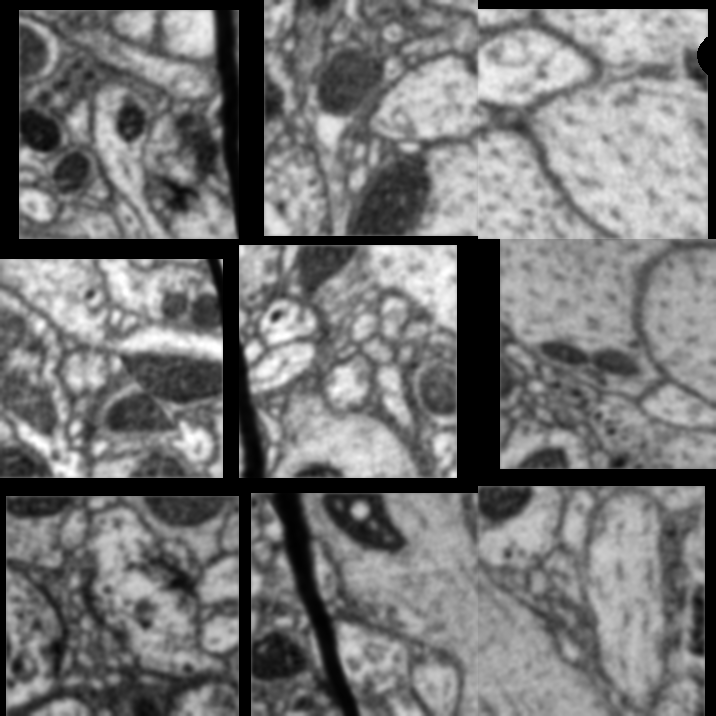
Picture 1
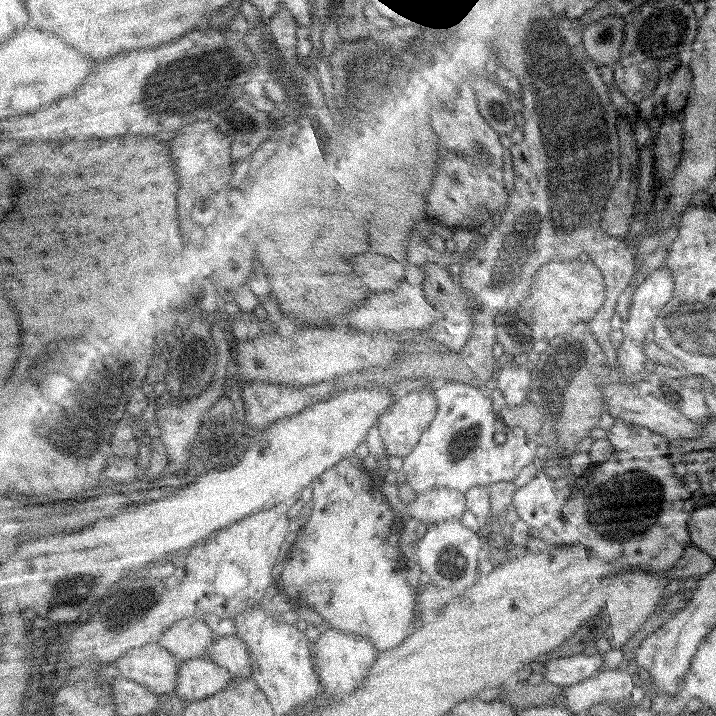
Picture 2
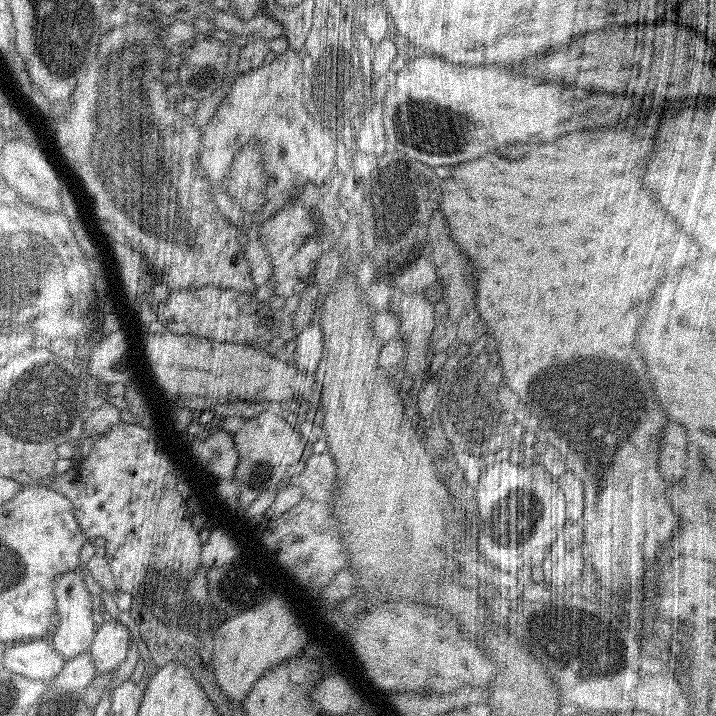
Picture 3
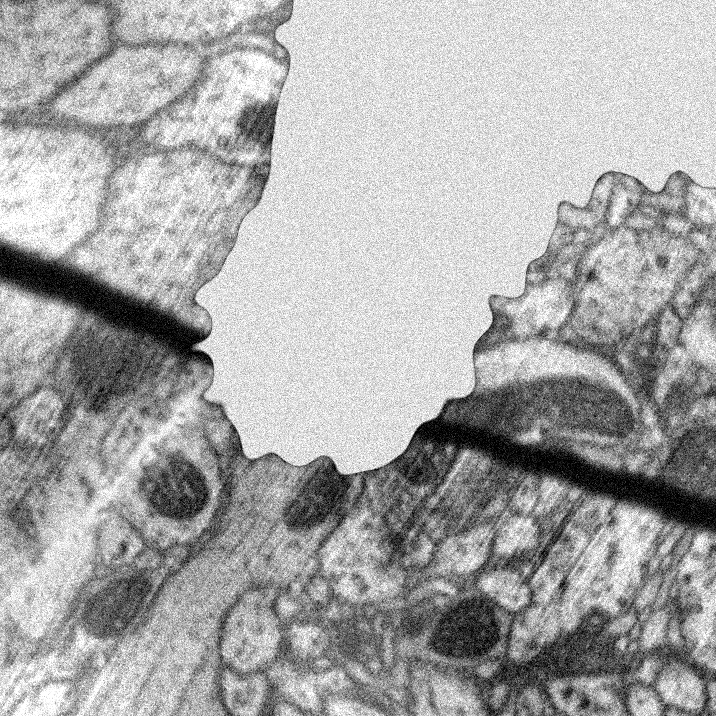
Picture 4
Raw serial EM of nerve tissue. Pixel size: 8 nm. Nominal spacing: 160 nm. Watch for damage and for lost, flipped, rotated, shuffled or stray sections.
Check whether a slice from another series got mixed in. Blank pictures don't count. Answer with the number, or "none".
none

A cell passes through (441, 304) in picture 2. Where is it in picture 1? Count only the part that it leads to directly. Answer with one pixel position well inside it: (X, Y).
(185, 296)

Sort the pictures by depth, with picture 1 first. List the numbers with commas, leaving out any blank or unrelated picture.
1, 4, 3, 2

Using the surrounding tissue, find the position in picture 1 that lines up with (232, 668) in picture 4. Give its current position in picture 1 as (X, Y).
(458, 692)

